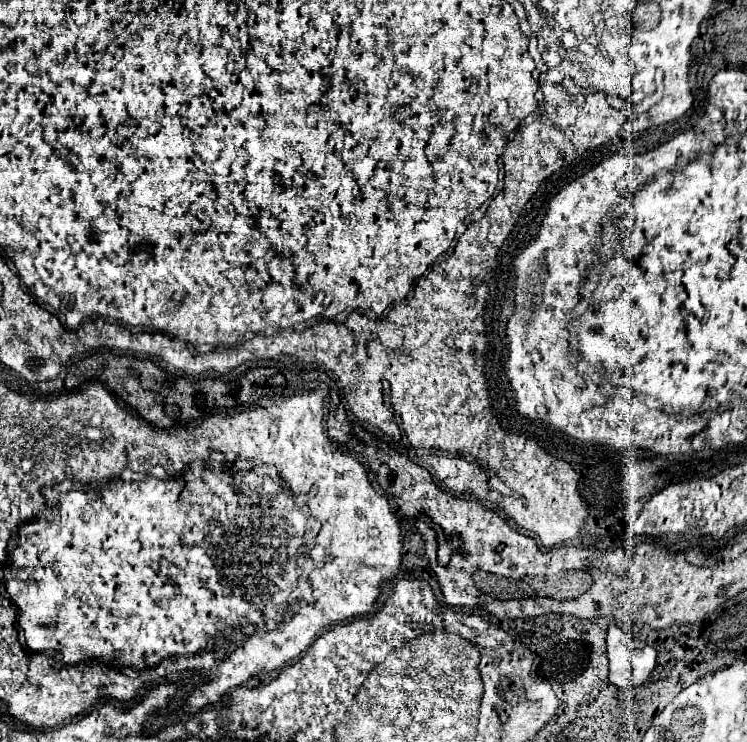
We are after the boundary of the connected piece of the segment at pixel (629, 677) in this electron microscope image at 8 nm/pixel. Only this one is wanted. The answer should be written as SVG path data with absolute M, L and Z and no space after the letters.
M617 625L607 629L607 659L609 681L619 689L639 687L655 669L655 649L629 637Z

